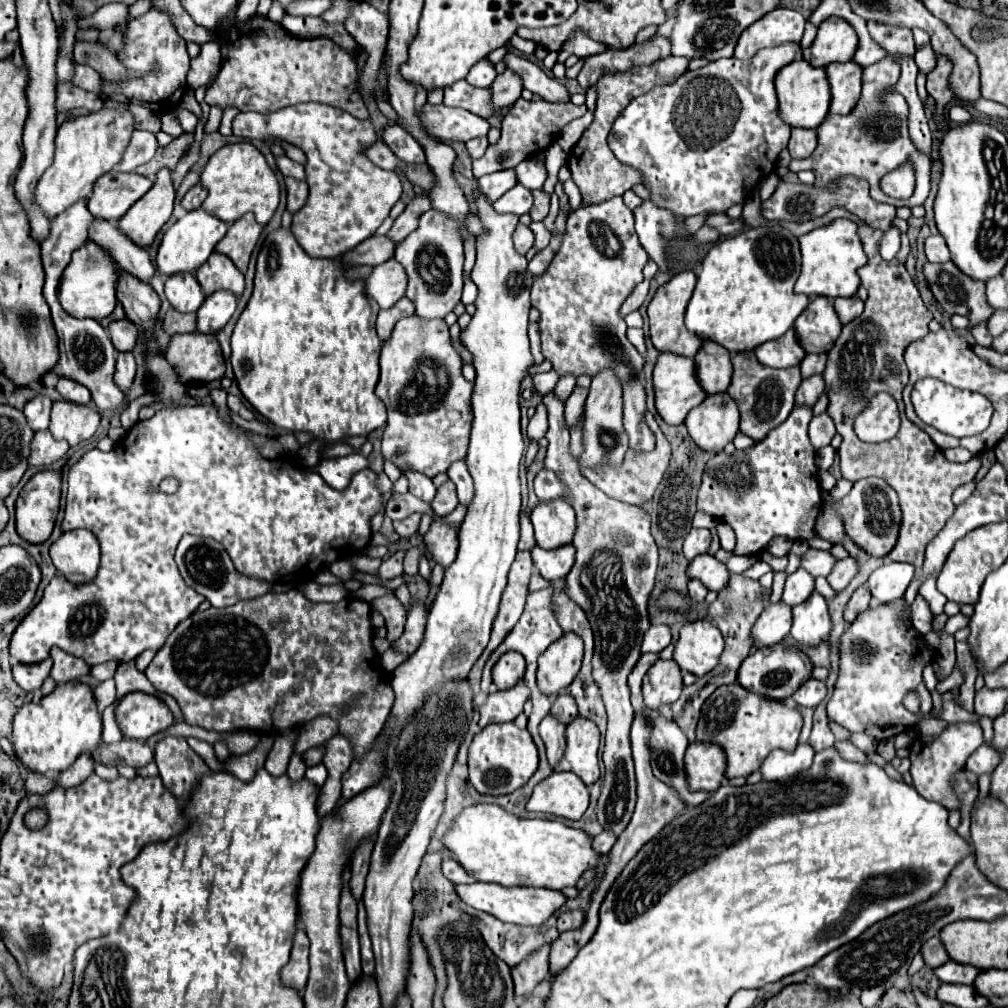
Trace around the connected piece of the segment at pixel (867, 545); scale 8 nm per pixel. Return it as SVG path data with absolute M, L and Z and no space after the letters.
M863 478L855 482L853 490L841 500L825 494L825 506L833 506L837 510L839 518L843 520L845 534L869 556L887 558L889 552L895 548L901 528L901 506L895 490L881 478Z

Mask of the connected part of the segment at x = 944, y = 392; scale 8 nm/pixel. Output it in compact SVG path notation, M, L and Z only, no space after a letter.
M921 378L913 386L911 400L913 400L917 416L925 424L929 424L929 426L933 426L933 428L937 428L945 434L957 436L957 438L973 436L973 434L983 432L989 426L989 420L991 420L991 414L993 414L991 402L983 394L971 392L971 390L959 390L955 386L949 386L941 380L937 380L937 378Z

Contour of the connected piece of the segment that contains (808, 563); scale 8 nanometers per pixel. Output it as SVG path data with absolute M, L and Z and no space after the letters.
M809 548L801 556L801 568L805 568L811 576L829 576L835 562L837 560L829 552L815 550L815 548Z

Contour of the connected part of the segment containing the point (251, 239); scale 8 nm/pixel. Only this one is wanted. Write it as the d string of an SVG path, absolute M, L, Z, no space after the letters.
M245 214L233 226L229 228L227 236L217 244L217 252L229 256L233 264L239 268L239 272L247 272L247 264L251 258L251 252L263 232L263 226L255 220L255 214Z

